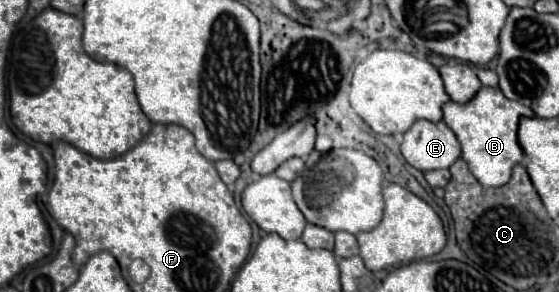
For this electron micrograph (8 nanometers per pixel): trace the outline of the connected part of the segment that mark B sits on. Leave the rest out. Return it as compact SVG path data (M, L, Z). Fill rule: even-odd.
M482 87L476 97L464 105L448 101L444 105L444 121L454 131L462 145L462 159L468 163L472 175L484 185L484 187L502 187L508 183L512 167L516 163L522 163L524 151L518 143L516 131L520 117L534 117L532 109L510 101L502 95L502 91L496 87Z

